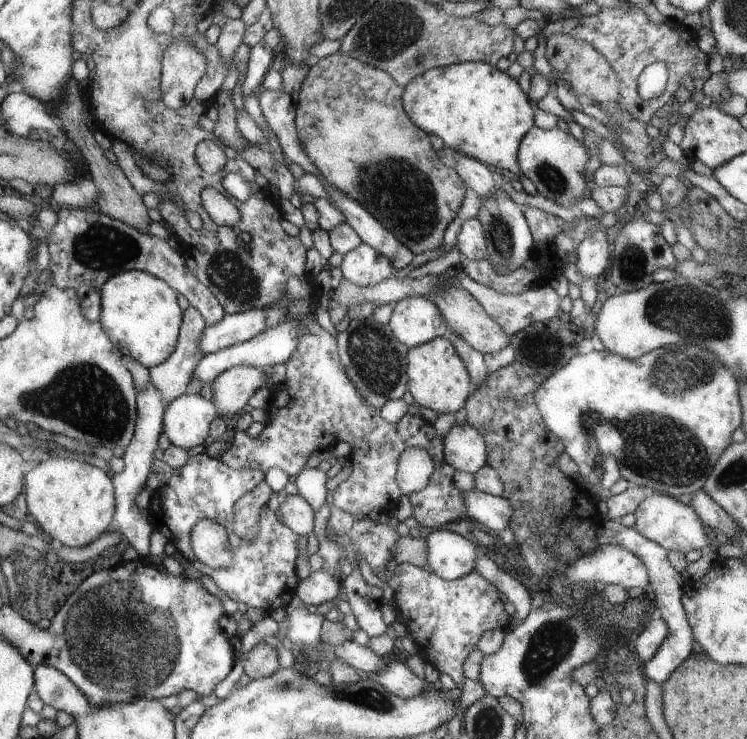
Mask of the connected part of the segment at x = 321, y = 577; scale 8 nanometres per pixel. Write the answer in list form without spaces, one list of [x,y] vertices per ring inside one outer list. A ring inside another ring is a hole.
[[[319,569],[317,572],[312,572],[308,578],[299,581],[295,599],[300,600],[306,606],[310,604],[319,606],[337,598],[340,586],[341,578]]]

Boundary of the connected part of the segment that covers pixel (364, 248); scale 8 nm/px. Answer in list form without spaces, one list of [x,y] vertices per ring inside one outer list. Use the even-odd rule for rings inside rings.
[[[364,243],[345,254],[339,267],[343,278],[356,286],[376,286],[397,270],[388,258]]]

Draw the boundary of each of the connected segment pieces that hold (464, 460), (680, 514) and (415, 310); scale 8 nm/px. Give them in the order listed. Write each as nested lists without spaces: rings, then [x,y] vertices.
[[[470,424],[454,426],[444,435],[444,460],[456,471],[474,474],[486,465],[487,446],[481,434]]]
[[[654,492],[644,498],[633,513],[636,517],[634,530],[667,551],[680,551],[686,554],[690,550],[706,551],[711,545],[712,541],[706,534],[706,525],[700,520],[699,513],[691,505],[682,504],[678,499],[670,498],[670,495]]]
[[[408,296],[397,302],[388,324],[394,336],[408,348],[448,334],[443,313],[424,296]]]

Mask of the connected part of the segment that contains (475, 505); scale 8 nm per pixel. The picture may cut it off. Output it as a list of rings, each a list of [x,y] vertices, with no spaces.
[[[481,490],[463,492],[464,506],[468,516],[476,525],[496,535],[510,526],[510,518],[514,516],[514,508],[502,496],[489,495]]]

